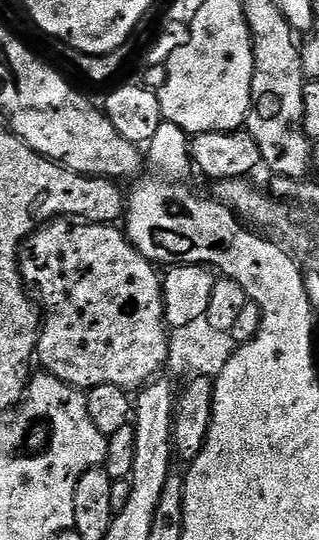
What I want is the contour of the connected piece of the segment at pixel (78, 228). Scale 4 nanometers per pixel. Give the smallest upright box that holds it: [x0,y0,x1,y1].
[19,218,171,390]

